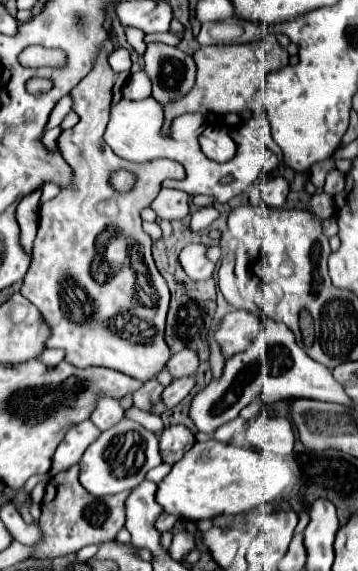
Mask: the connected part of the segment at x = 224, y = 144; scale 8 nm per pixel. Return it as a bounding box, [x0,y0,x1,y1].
[200,127,236,163]

